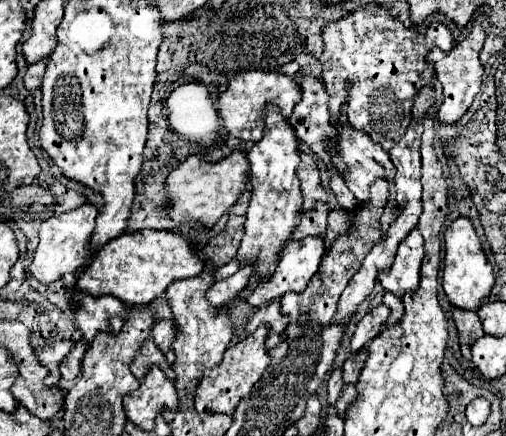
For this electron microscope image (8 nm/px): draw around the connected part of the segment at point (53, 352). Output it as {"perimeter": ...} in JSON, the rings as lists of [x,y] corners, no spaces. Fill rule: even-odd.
{"perimeter":[[[57,341],[43,349],[35,349],[41,365],[49,369],[49,377],[45,381],[51,381],[51,385],[59,381],[59,363],[63,361],[63,357],[69,353],[71,347],[73,347],[73,341]]]}

